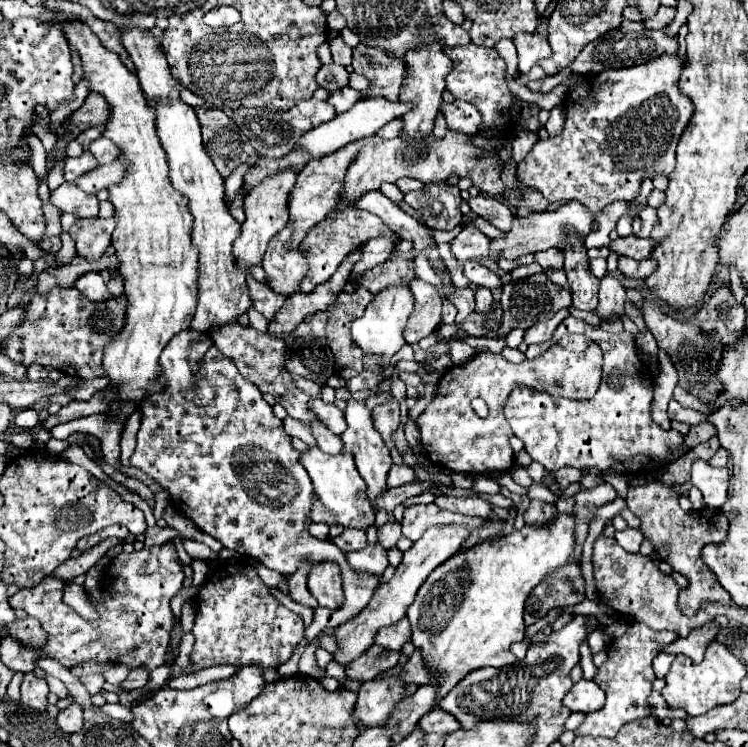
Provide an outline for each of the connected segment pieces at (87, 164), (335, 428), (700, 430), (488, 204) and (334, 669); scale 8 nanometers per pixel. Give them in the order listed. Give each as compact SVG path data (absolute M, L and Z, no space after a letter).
M85 151L81 157L67 157L67 159L65 159L65 167L63 167L65 181L77 179L79 175L95 169L97 165L99 165L97 159L93 159L93 155L91 155L89 151Z
M311 399L309 407L311 407L311 411L313 411L333 433L341 435L341 433L345 431L345 427L347 427L345 415L343 415L343 411L337 409L333 403L327 405L327 403L323 403L321 399Z
M705 421L705 423L693 425L693 427L689 429L689 433L687 433L687 437L685 437L685 445L687 445L689 449L693 449L695 445L699 445L699 443L703 443L703 441L709 441L709 439L715 437L715 435L717 435L715 425L709 423L709 421Z
M479 195L479 197L471 197L467 203L469 203L469 207L471 207L471 211L473 211L475 215L483 217L485 221L489 221L491 225L495 225L495 227L501 229L501 231L509 231L513 213L511 213L511 209L509 209L507 205L503 205L499 199Z
M333 659L328 663L326 670L326 677L334 678L339 681L339 689L347 689L345 687L345 667L334 661Z

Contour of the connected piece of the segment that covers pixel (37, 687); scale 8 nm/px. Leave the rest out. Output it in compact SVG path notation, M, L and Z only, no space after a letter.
M25 673L20 686L20 694L20 702L33 711L45 711L49 705L49 701L47 701L49 685L45 679L35 677L33 673Z

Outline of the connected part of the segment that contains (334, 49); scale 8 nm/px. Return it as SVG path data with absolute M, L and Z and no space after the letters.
M337 35L335 39L329 41L329 49L331 49L331 55L333 55L333 63L339 63L339 65L351 65L351 47L347 47L341 39L341 35Z

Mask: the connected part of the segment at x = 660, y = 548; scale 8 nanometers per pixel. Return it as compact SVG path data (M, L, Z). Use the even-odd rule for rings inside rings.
M661 481L651 483L651 485L641 485L641 487L629 487L625 501L627 501L629 511L641 519L641 531L645 539L653 541L659 557L691 581L689 587L683 589L679 595L679 609L683 615L693 617L705 601L717 601L725 605L731 603L731 595L721 587L715 574L709 571L709 567L701 559L701 551L707 543L719 543L725 539L725 529L721 529L721 523L717 525L715 521L707 519L707 517L725 517L721 509L705 507L699 511L685 513L679 507L679 499L673 493L673 487Z

